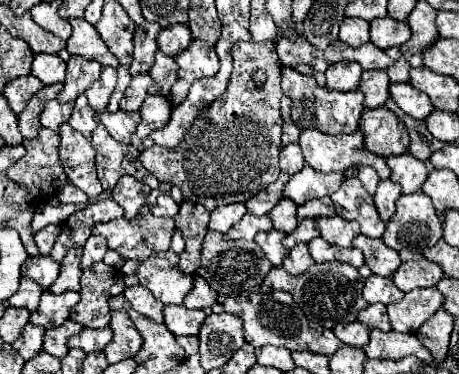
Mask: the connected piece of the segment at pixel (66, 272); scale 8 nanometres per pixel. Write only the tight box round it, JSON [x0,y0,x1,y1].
[48,249,82,293]

